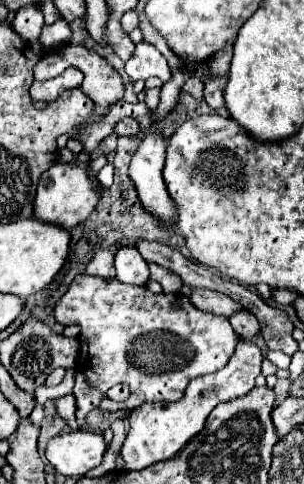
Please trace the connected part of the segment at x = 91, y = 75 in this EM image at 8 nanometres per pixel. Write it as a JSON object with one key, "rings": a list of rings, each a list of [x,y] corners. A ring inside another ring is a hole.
{"rings":[[[64,45],[64,47],[58,47],[58,49],[52,49],[52,51],[46,51],[40,59],[40,63],[34,67],[34,77],[38,81],[44,81],[44,79],[52,79],[52,77],[58,77],[62,75],[62,71],[66,67],[76,67],[84,73],[84,93],[96,103],[96,113],[100,115],[104,109],[108,109],[110,103],[116,103],[124,97],[124,83],[122,83],[122,77],[118,75],[118,71],[104,59],[100,57],[94,49],[88,49],[84,45]]]}

